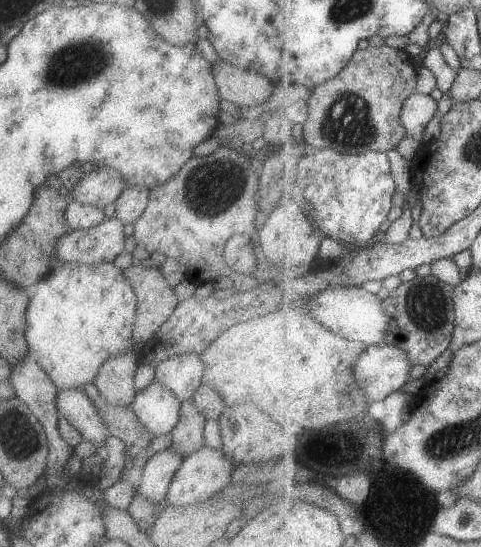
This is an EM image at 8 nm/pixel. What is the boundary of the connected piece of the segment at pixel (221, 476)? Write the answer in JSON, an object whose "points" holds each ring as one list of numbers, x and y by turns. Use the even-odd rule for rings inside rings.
{"points":[[202,447,192,451,192,453,182,459,180,467,171,477,165,495,166,502,170,506,182,507,207,499,211,495,220,494,230,482,230,473,234,467,235,464,231,463,221,453,221,450]]}

